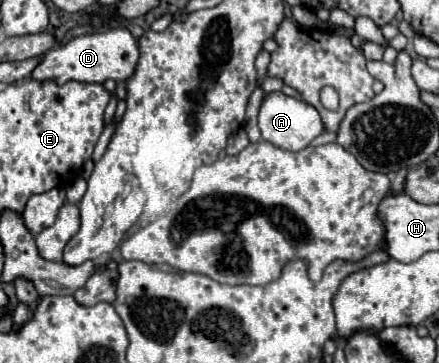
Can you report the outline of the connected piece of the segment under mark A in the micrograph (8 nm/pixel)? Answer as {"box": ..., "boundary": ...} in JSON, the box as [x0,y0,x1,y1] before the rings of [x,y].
{"box":[259,91,323,151],"boundary":[[[277,91],[277,93],[265,95],[265,99],[263,99],[263,105],[259,111],[259,129],[261,129],[263,139],[277,145],[279,149],[301,151],[301,149],[309,147],[309,143],[319,133],[323,133],[323,123],[321,123],[319,113],[315,111],[315,107],[307,105],[301,99],[293,99],[293,97],[287,97]]]}

